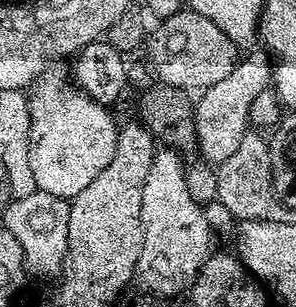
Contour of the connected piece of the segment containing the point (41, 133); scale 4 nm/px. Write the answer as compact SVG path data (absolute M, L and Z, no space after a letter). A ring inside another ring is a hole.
M62 67L45 69L28 93L29 167L37 190L73 199L108 167L108 163L112 163L120 125L119 122L114 122L111 110L107 106L93 101L81 88L72 84L67 70L65 73L58 68Z

